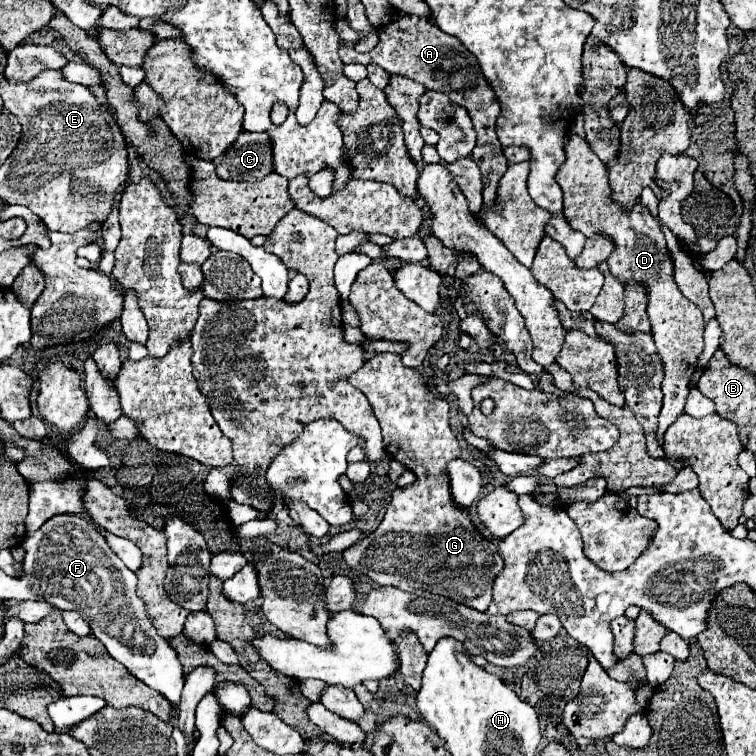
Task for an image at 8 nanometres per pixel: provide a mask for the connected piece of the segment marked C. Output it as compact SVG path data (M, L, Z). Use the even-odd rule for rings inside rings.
M240 132L236 142L214 160L216 172L224 180L256 182L274 172L272 140L268 132Z

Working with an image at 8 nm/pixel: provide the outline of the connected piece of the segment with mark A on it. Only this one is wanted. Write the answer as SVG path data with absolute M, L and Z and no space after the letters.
M404 16L396 20L394 24L386 26L380 30L380 42L374 50L359 53L354 47L348 45L340 46L340 56L344 64L359 63L368 65L369 63L380 64L386 72L390 74L402 74L406 78L412 78L426 86L428 90L444 92L452 102L464 106L474 122L474 130L478 134L476 148L472 150L472 160L478 164L482 172L482 182L484 182L484 204L490 208L496 202L496 190L498 182L504 176L508 168L508 160L502 154L502 144L496 138L496 118L500 114L500 102L488 84L486 76L480 70L480 64L476 56L466 50L458 38L442 32L434 22L420 18L420 16Z

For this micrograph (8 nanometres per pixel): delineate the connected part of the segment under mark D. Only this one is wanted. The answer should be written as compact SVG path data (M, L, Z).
M570 132L564 136L564 152L566 162L560 166L556 174L556 182L564 190L564 216L574 230L580 230L586 236L606 236L614 242L614 252L608 258L608 268L616 280L622 284L642 282L648 294L648 316L652 322L652 338L664 364L664 380L662 380L662 412L658 422L658 438L662 442L662 434L666 428L684 412L684 402L690 390L690 376L696 370L698 356L702 354L704 340L704 316L696 304L692 304L674 282L674 264L670 250L664 240L664 232L658 220L650 214L646 206L640 202L634 204L632 210L626 210L612 198L612 188L608 182L606 164L590 150L588 142Z

